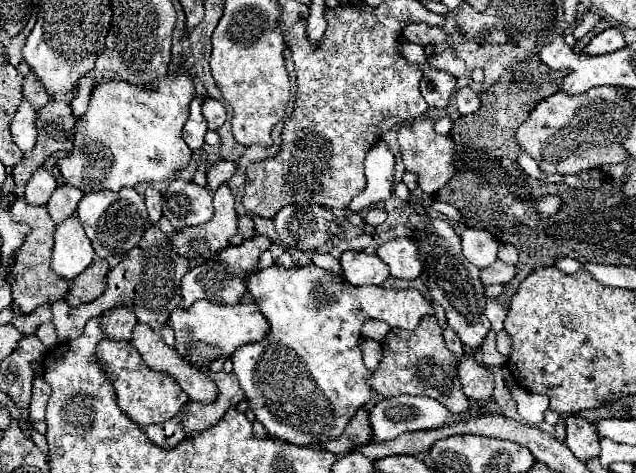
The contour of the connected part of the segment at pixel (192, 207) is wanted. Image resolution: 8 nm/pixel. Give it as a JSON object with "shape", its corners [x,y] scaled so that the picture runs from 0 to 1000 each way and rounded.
{"shape":[[[277,378],[267,387],[255,438],[274,484],[318,476],[333,459],[333,412],[324,395]]]}

